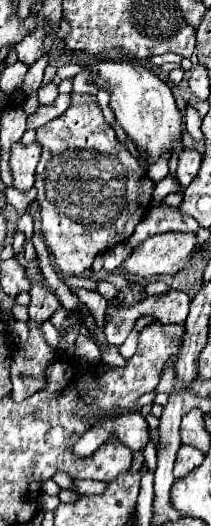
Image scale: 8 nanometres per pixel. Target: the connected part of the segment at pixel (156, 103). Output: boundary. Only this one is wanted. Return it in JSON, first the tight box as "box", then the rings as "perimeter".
{"box":[91,61,181,165],"perimeter":[[[103,61],[99,65],[91,65],[91,69],[99,71],[99,79],[95,79],[97,87],[111,91],[109,105],[117,117],[117,123],[137,143],[137,147],[145,151],[147,163],[155,165],[163,153],[173,155],[175,143],[181,141],[181,113],[173,99],[171,87],[151,69],[131,61]]]}

